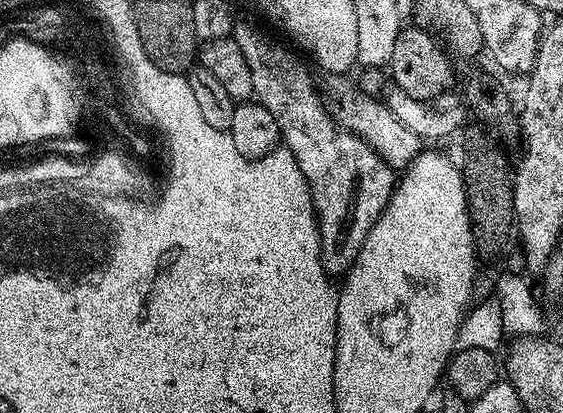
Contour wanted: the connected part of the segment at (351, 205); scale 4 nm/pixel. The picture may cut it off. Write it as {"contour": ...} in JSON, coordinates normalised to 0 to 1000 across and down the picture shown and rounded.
{"contour":[[[430,61],[416,68],[414,92],[428,128],[435,128],[435,148],[442,148],[442,177],[449,177],[451,237],[464,254],[471,254],[478,274],[485,274],[485,293],[492,293],[501,344],[510,363],[524,373],[528,400],[552,453],[552,484],[560,499],[560,521],[567,528],[567,591],[574,646],[590,671],[615,668],[634,613],[645,600],[655,554],[680,518],[687,489],[702,465],[703,416],[694,416],[700,414],[696,397],[682,387],[643,327],[611,312],[588,278],[581,281],[581,269],[567,242],[567,220],[545,174],[547,155],[515,111],[501,114],[499,107],[472,94],[464,77]]]}

